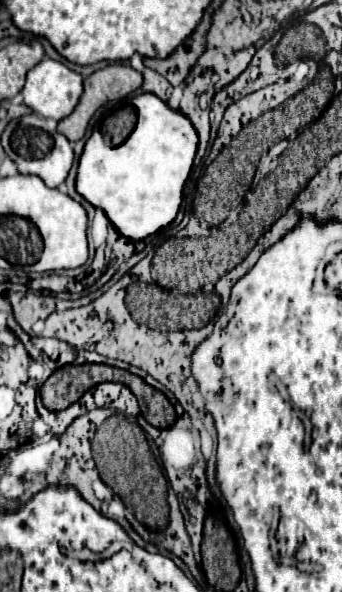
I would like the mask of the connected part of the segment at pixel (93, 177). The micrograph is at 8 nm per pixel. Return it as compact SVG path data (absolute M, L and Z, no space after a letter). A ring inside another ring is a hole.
M154 94L132 98L132 106L138 116L136 128L120 146L108 146L100 130L92 132L78 162L76 190L94 208L106 212L122 236L142 240L176 218L184 182L192 170L198 134L184 114L170 110Z

